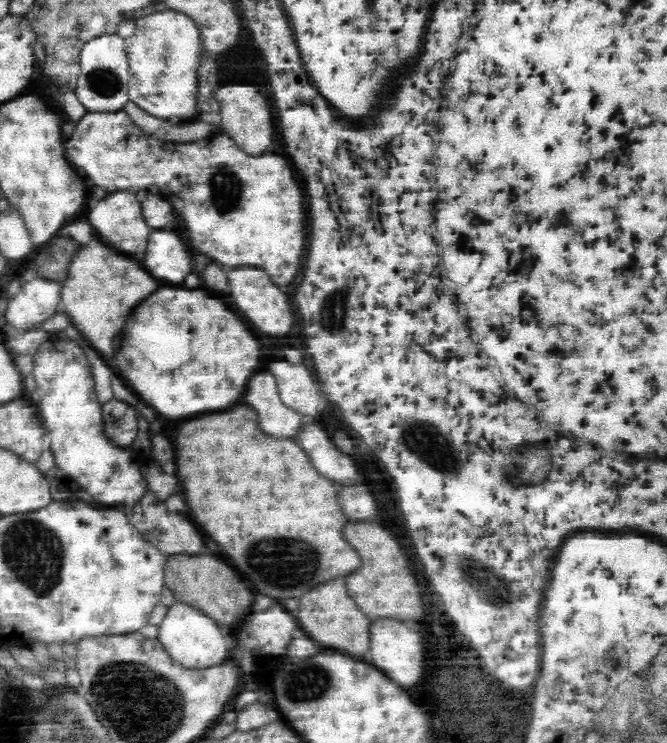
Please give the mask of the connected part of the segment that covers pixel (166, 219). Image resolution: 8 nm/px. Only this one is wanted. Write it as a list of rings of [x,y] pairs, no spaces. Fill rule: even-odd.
[[[144,192],[140,198],[150,228],[176,228],[176,211],[166,196]]]

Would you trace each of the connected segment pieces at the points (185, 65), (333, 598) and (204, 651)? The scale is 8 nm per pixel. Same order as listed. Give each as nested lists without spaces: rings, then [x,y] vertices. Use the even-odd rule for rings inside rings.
[[[163,8],[162,12],[138,18],[133,35],[125,39],[130,71],[129,100],[159,119],[176,116],[183,122],[194,121],[200,112],[198,71],[204,54],[209,55],[202,38],[199,25],[183,12]]]
[[[342,578],[330,580],[328,584],[322,584],[320,588],[306,594],[300,602],[300,610],[294,610],[300,628],[312,640],[324,644],[326,648],[342,650],[348,656],[360,658],[370,650],[371,620],[358,610],[354,600],[346,592],[346,582]]]
[[[172,600],[167,607],[166,618],[157,626],[160,642],[167,648],[174,660],[186,664],[188,668],[204,668],[218,664],[228,656],[224,631],[211,617],[184,600]]]

